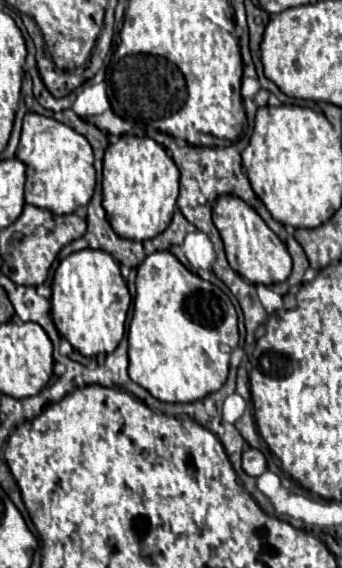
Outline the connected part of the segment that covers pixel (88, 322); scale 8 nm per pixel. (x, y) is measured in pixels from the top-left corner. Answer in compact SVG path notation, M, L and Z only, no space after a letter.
M84 248L66 256L52 282L52 320L58 332L82 356L96 356L114 352L126 330L126 316L130 308L130 292L120 274L120 264L104 250Z

